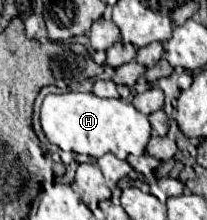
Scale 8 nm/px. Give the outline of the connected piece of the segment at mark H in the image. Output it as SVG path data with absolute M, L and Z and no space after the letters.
M117 85L118 98L98 98L94 94L66 92L66 94L48 94L42 102L40 122L46 138L60 146L62 150L86 154L100 158L106 152L124 160L134 154L140 156L146 150L150 140L150 122L146 114L138 112L132 106L133 95L126 85Z

